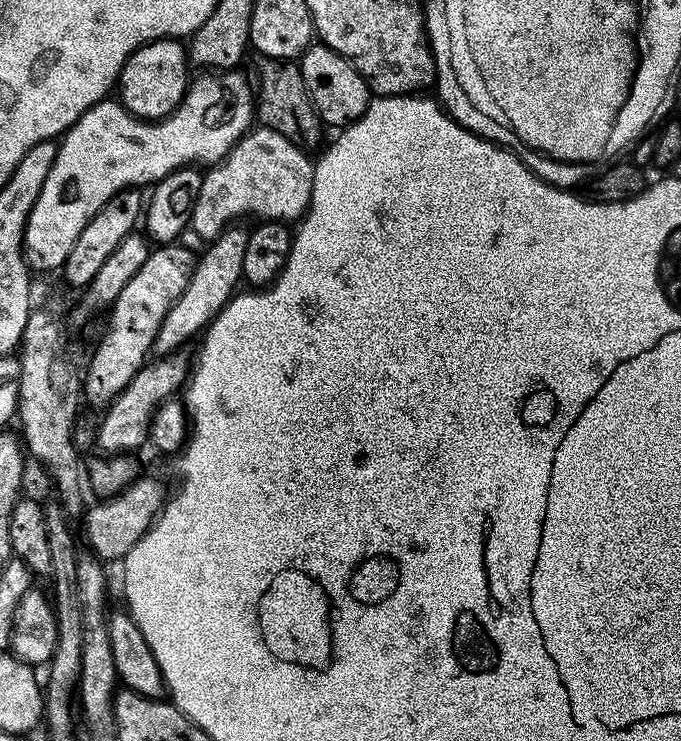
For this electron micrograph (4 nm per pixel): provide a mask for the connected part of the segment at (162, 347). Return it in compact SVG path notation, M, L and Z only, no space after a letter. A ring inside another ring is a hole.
M234 224L224 229L197 257L186 290L167 312L162 326L159 327L159 332L153 344L153 353L157 357L175 353L178 349L181 349L178 347L188 341L195 333L197 335L200 331L203 331L237 291L236 286L243 279L242 261L245 258L249 233L247 227L242 227L244 226Z

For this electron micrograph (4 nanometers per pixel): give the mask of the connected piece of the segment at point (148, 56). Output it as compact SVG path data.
M169 38L143 44L124 63L118 81L118 99L134 116L142 120L163 120L179 106L188 91L190 56L179 39Z

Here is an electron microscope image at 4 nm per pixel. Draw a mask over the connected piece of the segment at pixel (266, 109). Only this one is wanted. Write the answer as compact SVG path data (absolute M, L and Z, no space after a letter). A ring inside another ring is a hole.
M291 60L259 61L254 75L254 116L263 127L290 138L290 142L300 145L305 150L319 149L320 139L324 136L326 125L316 114L312 99L308 96L306 82L302 82L299 63Z

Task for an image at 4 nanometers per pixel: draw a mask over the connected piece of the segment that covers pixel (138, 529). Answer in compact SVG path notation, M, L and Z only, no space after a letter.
M145 475L122 489L116 496L101 499L84 516L84 536L93 553L101 561L111 562L123 560L129 550L147 534L148 529L156 523L162 505L166 500L166 492L160 489L160 484L154 477Z

